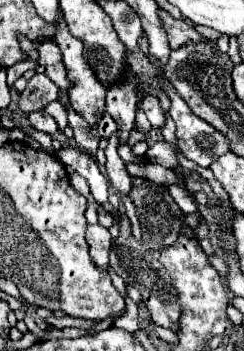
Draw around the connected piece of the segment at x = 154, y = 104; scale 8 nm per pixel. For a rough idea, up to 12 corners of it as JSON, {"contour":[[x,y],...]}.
{"contour":[[142,98],[140,108],[154,130],[164,128],[166,112],[158,98]]}

